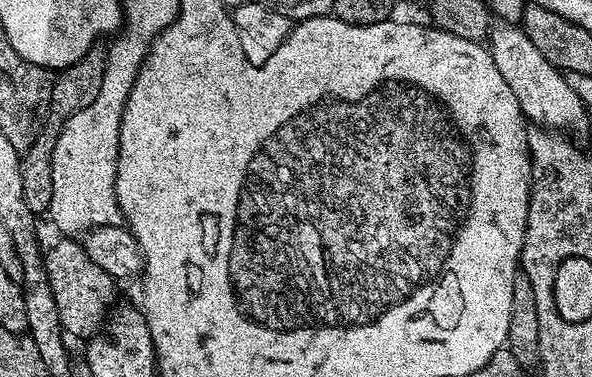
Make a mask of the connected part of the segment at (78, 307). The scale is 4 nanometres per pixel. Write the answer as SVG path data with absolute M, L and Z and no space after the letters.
M57 238L44 253L43 259L51 294L55 294L55 310L59 314L61 330L66 337L78 336L81 342L88 341L101 331L111 309L114 307L113 287L115 281L103 266L95 266L87 258L84 243L73 238Z

